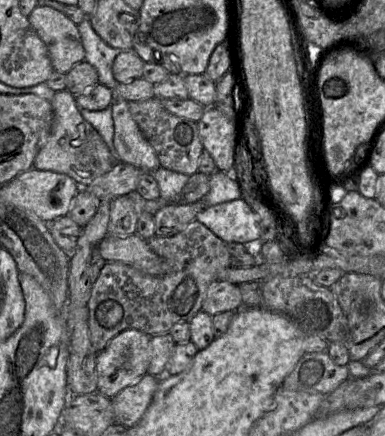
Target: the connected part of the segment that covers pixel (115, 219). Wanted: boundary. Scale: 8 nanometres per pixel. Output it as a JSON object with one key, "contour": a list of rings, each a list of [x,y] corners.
{"contour":[[[136,191],[111,200],[108,236],[126,237],[136,234],[145,199]]]}

